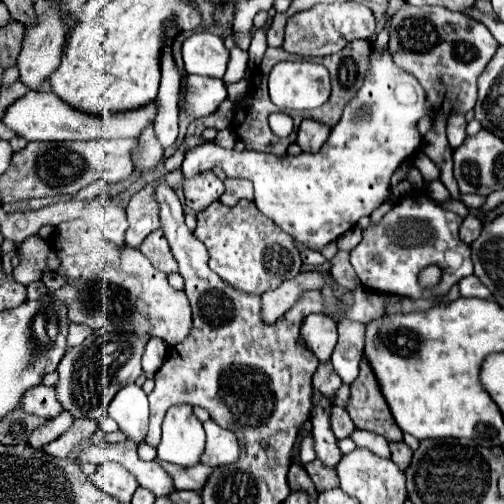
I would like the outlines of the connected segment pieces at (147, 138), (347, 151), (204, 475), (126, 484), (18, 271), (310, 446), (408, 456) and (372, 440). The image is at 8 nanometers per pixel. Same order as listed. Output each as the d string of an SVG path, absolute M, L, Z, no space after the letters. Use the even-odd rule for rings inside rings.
M146 128L140 138L138 138L138 146L136 150L132 152L132 160L134 160L134 166L140 168L144 174L150 174L156 164L162 160L164 156L164 150L160 148L160 142L156 140L156 134L154 134L154 128Z
M388 50L378 54L372 52L370 68L364 86L360 92L348 102L344 108L344 114L340 122L332 128L330 138L324 142L320 152L300 152L298 156L276 156L276 154L264 154L254 150L228 150L220 148L214 142L206 142L200 148L194 148L186 154L182 162L182 172L186 178L192 178L198 172L212 170L214 166L220 166L228 178L246 178L254 184L254 204L258 210L268 216L278 228L282 228L286 234L302 242L310 250L322 250L326 244L338 240L344 232L354 228L354 224L362 216L370 216L388 196L388 184L396 168L404 162L404 158L412 156L422 136L416 128L416 122L426 116L428 110L424 108L424 90L420 88L418 80L400 68L396 68L394 60L388 56Z
M156 460L156 462L160 462L160 466L172 476L176 490L196 490L196 492L200 492L204 488L206 480L212 474L212 468L204 466L204 464L196 464L192 468L180 468L176 464L168 464L168 462L162 462L162 460Z
M104 462L96 468L90 480L104 492L116 496L120 502L130 502L132 494L138 488L136 478L116 462Z
M32 236L20 245L18 249L21 261L13 269L13 278L16 282L28 286L30 282L42 278L44 272L56 271L60 260L56 252L38 236Z
M308 434L308 436L302 440L302 446L300 446L300 462L306 464L306 462L312 462L314 458L316 458L314 438L312 438L312 434Z
M390 442L390 450L392 450L392 460L400 470L406 470L410 460L412 460L412 450L404 444L404 442Z
M354 430L354 434L352 434L350 438L356 442L356 446L368 448L368 450L372 450L374 454L378 454L378 456L382 456L382 458L390 458L388 442L386 442L380 434L366 432L366 430Z

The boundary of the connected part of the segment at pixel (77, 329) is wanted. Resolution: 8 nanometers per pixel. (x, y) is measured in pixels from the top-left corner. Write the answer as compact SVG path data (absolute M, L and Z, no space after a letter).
M70 324L70 332L68 332L68 348L82 344L94 330L84 326L84 324Z

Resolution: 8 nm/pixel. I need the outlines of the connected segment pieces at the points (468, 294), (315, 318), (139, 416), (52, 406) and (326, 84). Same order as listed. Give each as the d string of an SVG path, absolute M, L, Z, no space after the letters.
M474 274L464 278L464 280L460 280L458 290L460 290L462 298L490 298L488 288Z
M310 314L302 322L300 336L304 336L308 346L328 346L326 338L330 336L330 344L334 344L334 340L336 340L334 336L338 336L338 334L336 334L336 324L332 322L332 318L324 316L324 314Z
M136 384L122 386L108 406L108 414L132 440L144 440L148 432L148 398Z
M38 384L36 388L24 392L24 396L20 398L20 408L40 418L52 418L62 412L60 402L56 400L56 390L44 384Z
M308 60L278 62L268 76L268 91L272 102L280 110L312 110L322 106L330 96L330 76L322 64Z

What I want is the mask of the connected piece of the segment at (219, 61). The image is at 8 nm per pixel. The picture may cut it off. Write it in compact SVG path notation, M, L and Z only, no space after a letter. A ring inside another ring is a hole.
M194 32L182 44L184 70L188 74L214 76L222 78L230 60L230 50L224 46L224 40L216 34Z

